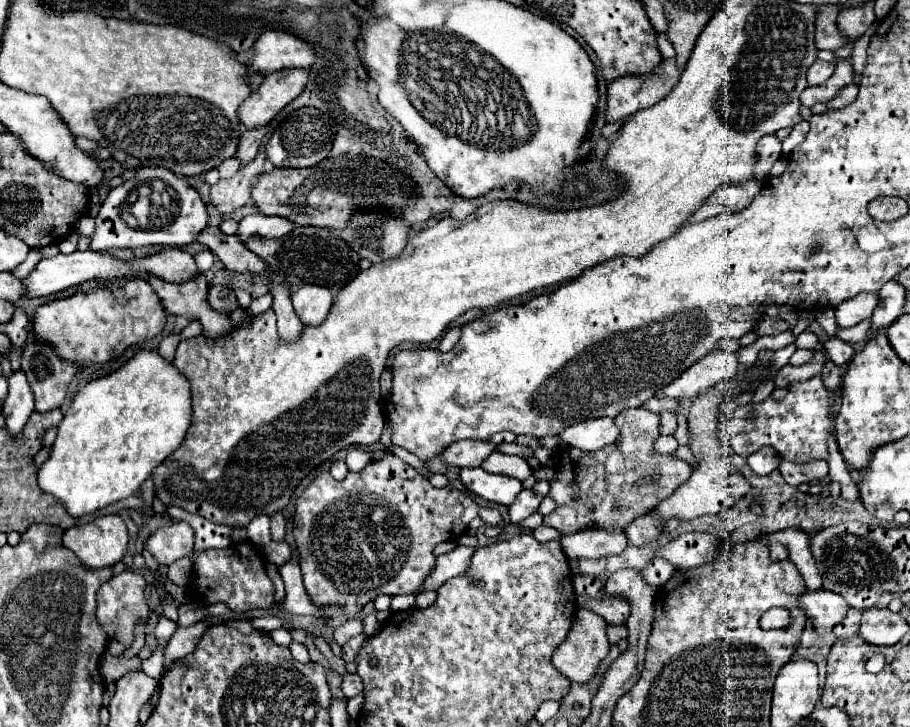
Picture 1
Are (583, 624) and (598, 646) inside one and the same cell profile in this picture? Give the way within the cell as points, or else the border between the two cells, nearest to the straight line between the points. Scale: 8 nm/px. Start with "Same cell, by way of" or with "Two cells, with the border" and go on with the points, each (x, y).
Same cell, by way of (601, 640)

